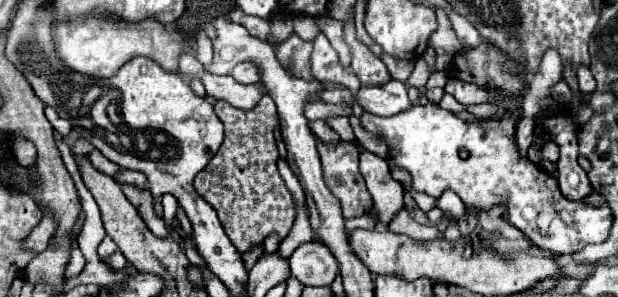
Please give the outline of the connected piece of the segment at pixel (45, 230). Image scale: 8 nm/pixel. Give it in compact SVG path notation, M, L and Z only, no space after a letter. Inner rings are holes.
M44 215L42 221L20 241L20 249L22 251L34 251L34 253L44 251L44 247L48 245L48 239L52 237L54 229L56 229L56 223L52 223L52 219L48 219Z

